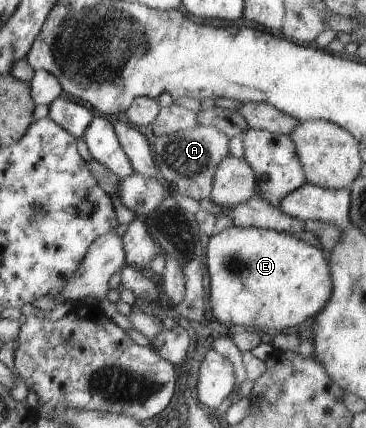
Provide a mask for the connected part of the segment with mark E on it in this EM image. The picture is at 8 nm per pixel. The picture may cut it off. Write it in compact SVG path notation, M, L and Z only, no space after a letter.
M235 224L228 229L224 229L218 235L210 236L206 239L208 241L208 247L206 247L206 269L210 274L210 302L209 315L211 319L224 323L228 326L231 325L244 325L247 328L256 330L258 333L268 333L270 330L273 333L282 333L288 330L292 330L293 327L299 327L307 319L314 319L314 317L322 311L322 309L328 304L330 297L332 296L333 282L329 267L329 261L324 257L322 249L318 247L312 247L300 239L296 239L294 234L288 234L285 232L278 232L275 230L268 230L256 227L241 227Z

